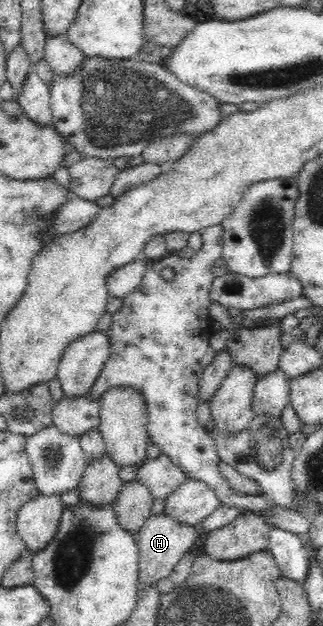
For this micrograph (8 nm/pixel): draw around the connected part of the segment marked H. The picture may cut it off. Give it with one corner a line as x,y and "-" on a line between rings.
164,510
160,514
151,514
137,532
139,548
139,586
155,585
158,580
168,576
172,568
180,562
181,556
194,551
199,546
201,533
198,527
182,524
168,516

